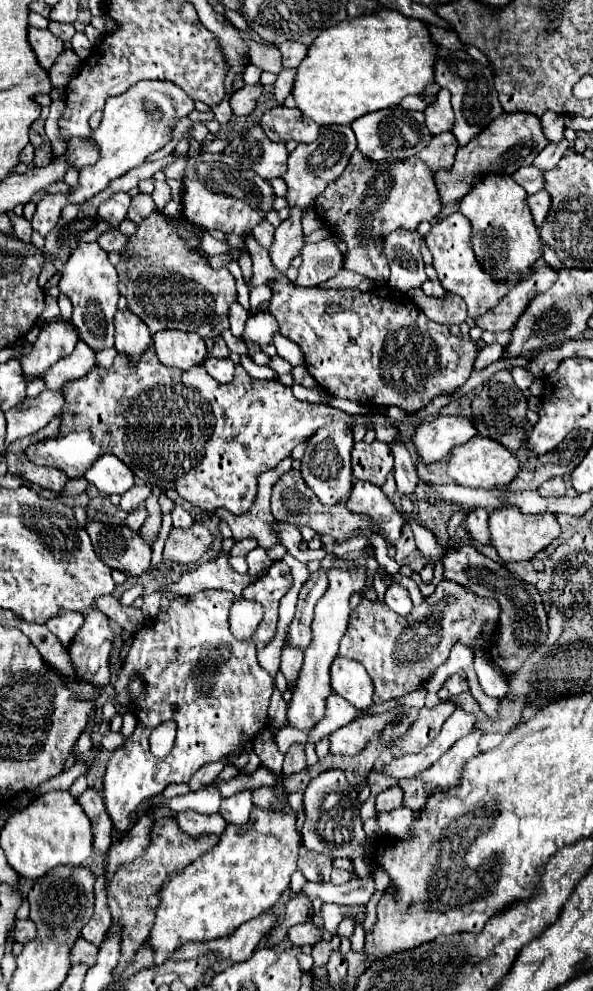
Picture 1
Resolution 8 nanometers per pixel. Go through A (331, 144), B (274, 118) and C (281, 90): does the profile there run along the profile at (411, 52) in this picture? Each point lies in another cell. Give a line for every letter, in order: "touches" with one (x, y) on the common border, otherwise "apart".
A: touches (335, 124)
B: touches (308, 117)
C: touches (294, 81)

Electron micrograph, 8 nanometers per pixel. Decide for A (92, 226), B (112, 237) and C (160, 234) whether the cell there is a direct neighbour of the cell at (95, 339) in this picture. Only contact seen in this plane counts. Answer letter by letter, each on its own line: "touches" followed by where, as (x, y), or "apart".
A: touches (76, 245)
B: touches (102, 247)
C: touches (118, 279)

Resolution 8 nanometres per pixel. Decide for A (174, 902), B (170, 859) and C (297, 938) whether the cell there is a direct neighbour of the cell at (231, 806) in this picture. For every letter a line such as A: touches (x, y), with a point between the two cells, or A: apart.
A: touches (242, 824)
B: apart
C: apart

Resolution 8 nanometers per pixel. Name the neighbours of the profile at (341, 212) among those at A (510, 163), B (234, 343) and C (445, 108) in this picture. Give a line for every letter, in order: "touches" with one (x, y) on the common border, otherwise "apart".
A: touches (444, 170)
B: apart
C: touches (442, 131)

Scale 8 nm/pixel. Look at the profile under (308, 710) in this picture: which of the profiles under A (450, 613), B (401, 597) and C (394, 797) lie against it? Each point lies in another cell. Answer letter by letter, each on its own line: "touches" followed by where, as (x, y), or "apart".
A: touches (344, 633)
B: apart
C: apart

